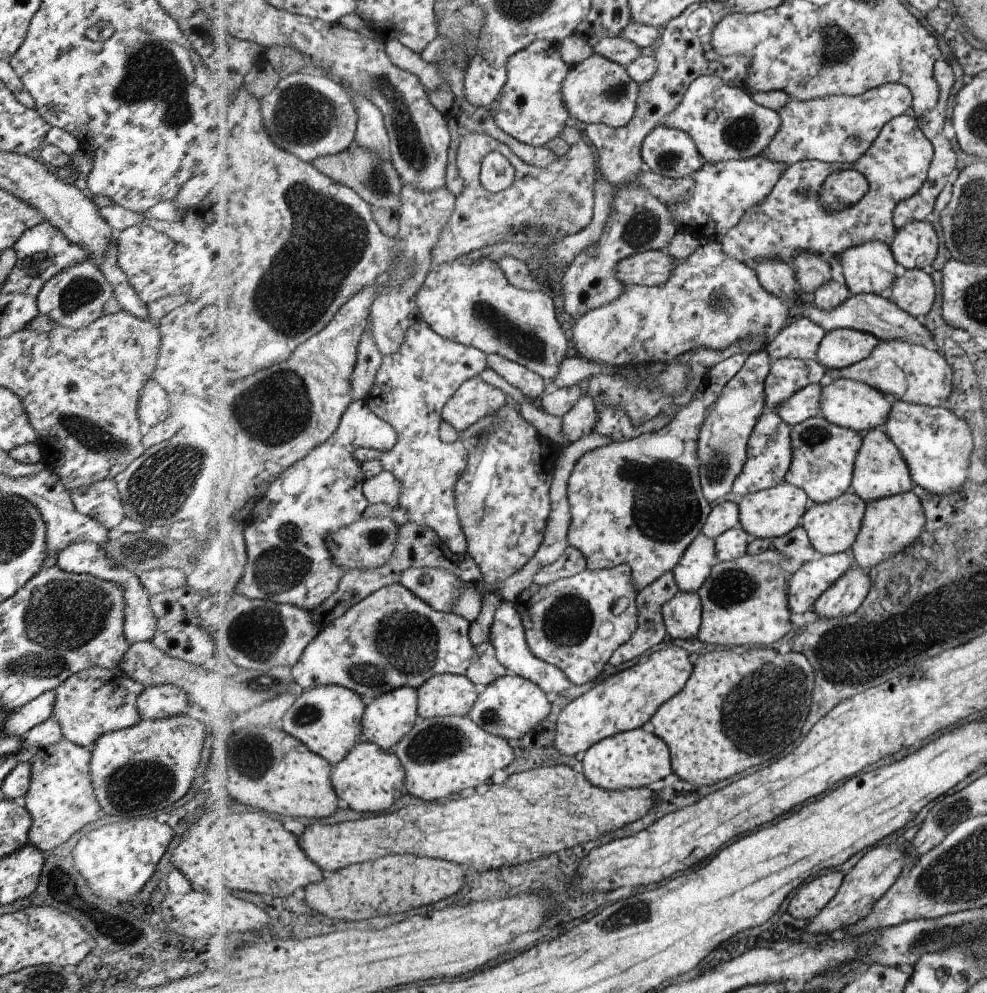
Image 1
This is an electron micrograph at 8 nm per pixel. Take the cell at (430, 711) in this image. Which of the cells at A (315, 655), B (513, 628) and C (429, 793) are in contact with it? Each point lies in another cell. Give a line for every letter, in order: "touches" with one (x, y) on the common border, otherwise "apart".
A: touches (441, 674)
B: apart
C: touches (444, 716)

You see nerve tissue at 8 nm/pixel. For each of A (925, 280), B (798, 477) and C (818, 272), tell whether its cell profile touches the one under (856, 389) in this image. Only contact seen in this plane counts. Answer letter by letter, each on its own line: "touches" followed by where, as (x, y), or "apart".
A: apart
B: touches (841, 425)
C: apart

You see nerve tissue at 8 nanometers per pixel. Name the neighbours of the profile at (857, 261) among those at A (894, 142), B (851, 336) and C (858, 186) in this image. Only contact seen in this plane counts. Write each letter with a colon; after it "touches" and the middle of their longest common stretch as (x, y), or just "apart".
A: touches (866, 242)
B: apart
C: apart

